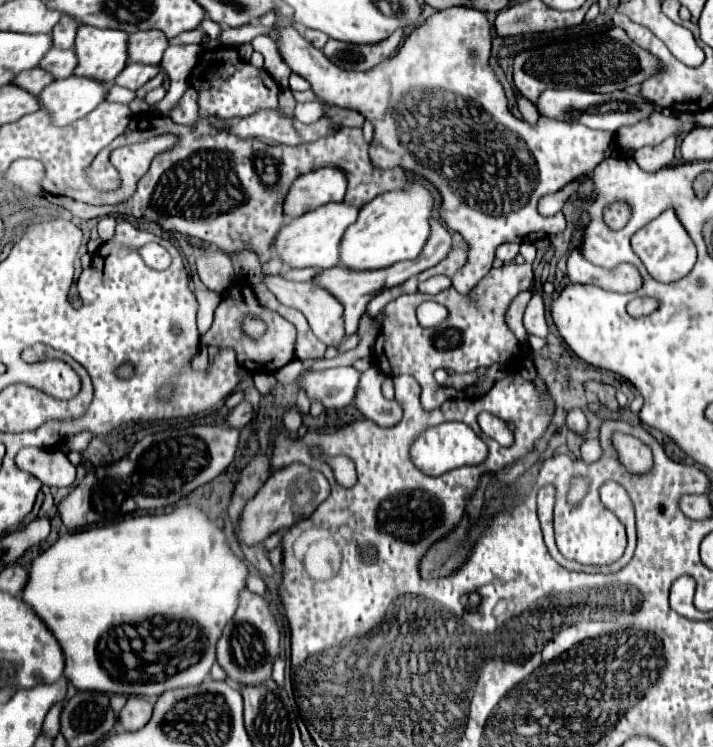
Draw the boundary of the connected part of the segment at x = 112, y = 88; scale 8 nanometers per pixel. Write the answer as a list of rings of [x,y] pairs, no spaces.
[[[111,83],[105,95],[105,101],[109,101],[109,103],[123,103],[123,105],[129,107],[130,103],[135,99],[135,96],[134,91]]]

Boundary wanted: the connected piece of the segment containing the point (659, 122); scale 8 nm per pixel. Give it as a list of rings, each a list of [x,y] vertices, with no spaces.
[[[655,111],[639,123],[621,127],[615,133],[615,143],[621,153],[627,153],[637,151],[645,145],[659,145],[669,135],[675,135],[679,131],[687,133],[689,129],[693,129],[693,115],[681,113],[679,117],[665,117]]]

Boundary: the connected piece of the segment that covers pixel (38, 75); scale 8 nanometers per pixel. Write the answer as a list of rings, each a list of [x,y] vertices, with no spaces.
[[[35,67],[35,69],[29,69],[29,71],[17,73],[17,75],[11,79],[11,83],[15,83],[17,87],[29,91],[31,95],[39,95],[41,89],[43,89],[47,83],[51,83],[51,81],[53,81],[53,77],[47,75],[41,67]]]

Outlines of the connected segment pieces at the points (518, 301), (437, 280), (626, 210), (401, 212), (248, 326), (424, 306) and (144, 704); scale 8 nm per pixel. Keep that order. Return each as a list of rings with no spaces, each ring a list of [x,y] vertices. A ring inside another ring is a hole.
[[[521,291],[519,295],[513,297],[513,301],[509,303],[507,313],[505,313],[505,323],[515,333],[515,337],[519,339],[521,345],[527,345],[527,331],[523,327],[523,311],[525,311],[529,299],[531,299],[531,291]]]
[[[435,275],[435,277],[419,283],[419,291],[429,293],[429,295],[435,295],[435,293],[447,289],[447,287],[451,287],[451,279],[447,275]]]
[[[611,203],[603,211],[603,221],[609,229],[623,229],[631,217],[631,207],[627,203]]]
[[[417,177],[409,179],[415,181],[409,181],[405,191],[381,193],[361,207],[357,221],[347,227],[339,245],[339,257],[343,267],[353,271],[375,271],[391,267],[399,261],[415,259],[421,253],[429,237],[429,217],[437,201],[431,193],[433,187],[427,181],[421,181]]]
[[[245,317],[245,321],[243,321],[243,329],[245,329],[247,335],[257,337],[257,335],[263,335],[265,325],[263,325],[263,321],[257,319],[257,317]]]
[[[433,301],[423,302],[417,308],[417,319],[423,327],[438,326],[447,318],[447,315],[447,309]]]
[[[131,695],[125,707],[117,713],[117,721],[125,731],[137,731],[143,725],[147,725],[147,721],[151,719],[151,709],[153,709],[153,703],[149,699]]]

